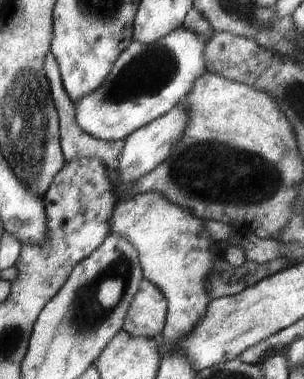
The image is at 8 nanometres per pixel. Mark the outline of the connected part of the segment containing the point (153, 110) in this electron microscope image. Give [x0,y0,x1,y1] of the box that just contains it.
[74,25,207,141]

